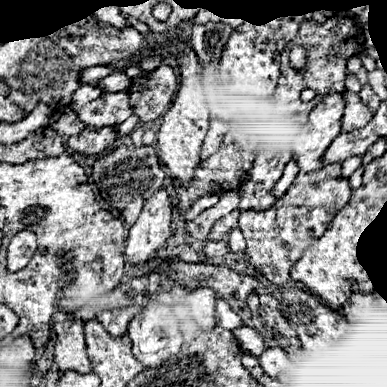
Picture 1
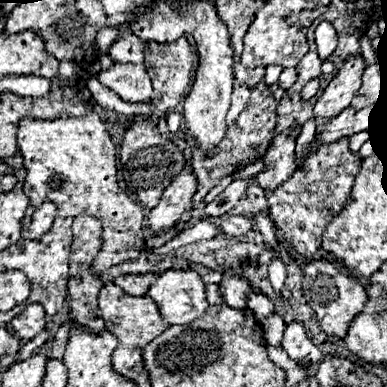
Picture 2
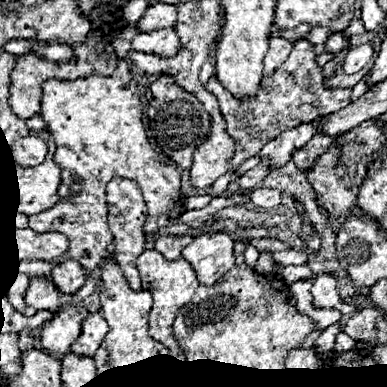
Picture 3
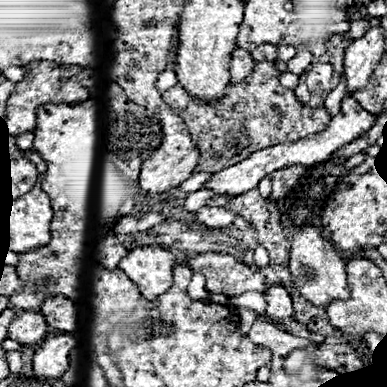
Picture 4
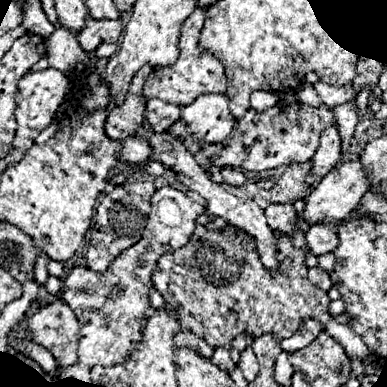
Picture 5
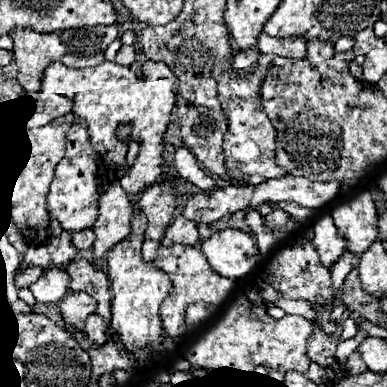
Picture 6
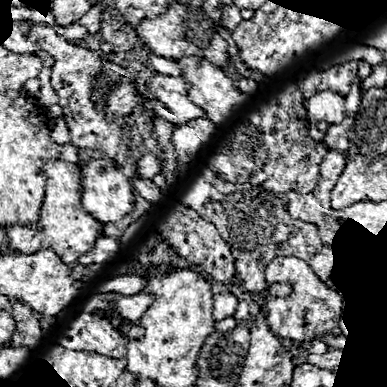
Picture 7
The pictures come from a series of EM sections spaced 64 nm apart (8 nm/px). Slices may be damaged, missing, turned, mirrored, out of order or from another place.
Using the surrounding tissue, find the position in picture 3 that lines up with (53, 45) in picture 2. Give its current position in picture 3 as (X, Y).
(85, 14)

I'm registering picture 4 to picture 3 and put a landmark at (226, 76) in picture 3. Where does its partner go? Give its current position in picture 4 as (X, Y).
(189, 94)

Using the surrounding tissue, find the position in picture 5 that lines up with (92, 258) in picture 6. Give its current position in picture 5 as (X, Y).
(92, 53)

